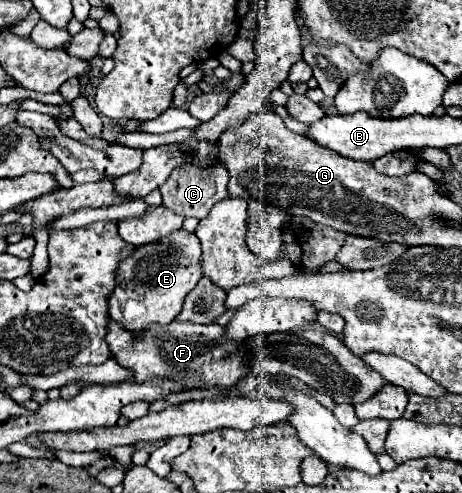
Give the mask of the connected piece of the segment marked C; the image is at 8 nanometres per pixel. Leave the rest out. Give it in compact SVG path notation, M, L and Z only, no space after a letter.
M183 164L179 168L175 168L169 178L165 180L165 184L159 188L163 194L163 206L173 210L175 214L181 216L195 216L195 218L207 218L209 210L219 202L225 200L227 194L227 170L221 166L209 166L207 170L197 168L195 164Z

